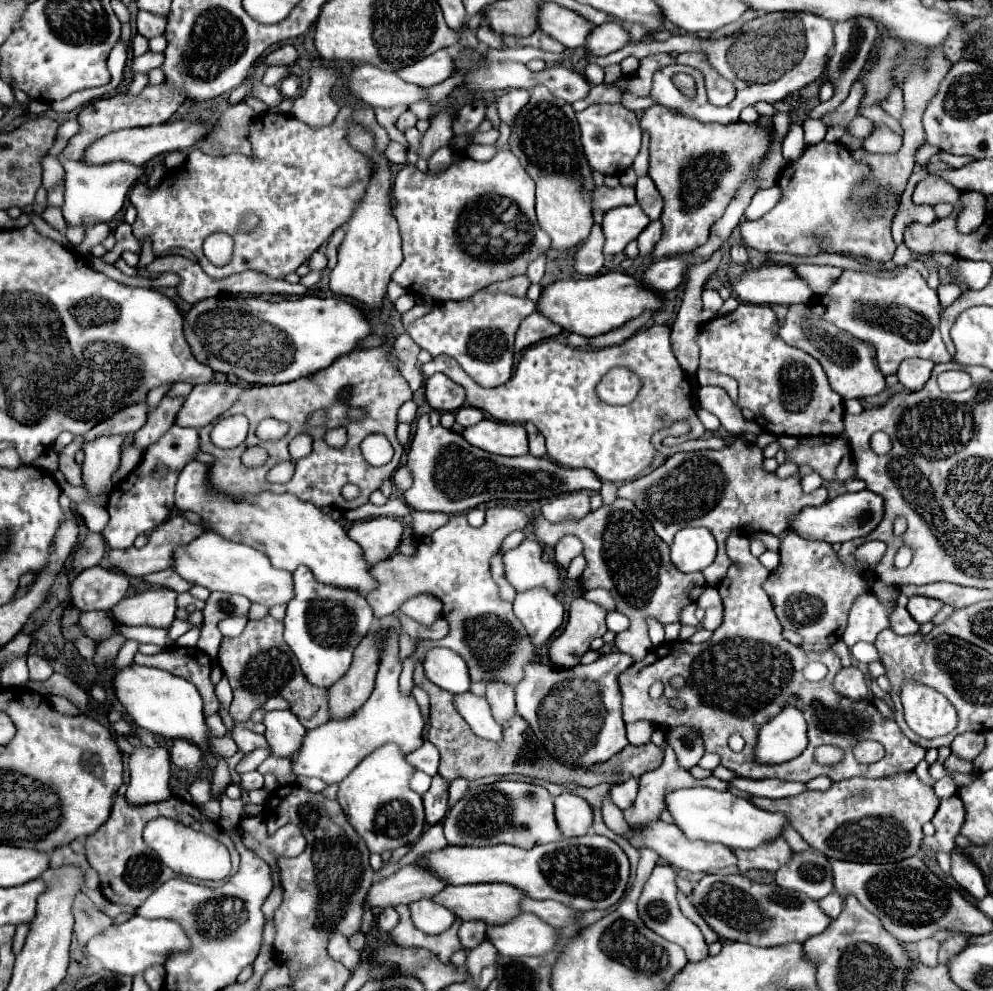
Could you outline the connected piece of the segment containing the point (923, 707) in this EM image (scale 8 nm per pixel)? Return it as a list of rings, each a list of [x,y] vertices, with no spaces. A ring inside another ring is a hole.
[[[906,682],[906,686],[902,686],[900,698],[908,726],[924,738],[944,736],[958,724],[954,706],[950,706],[948,698],[938,694],[936,690]]]

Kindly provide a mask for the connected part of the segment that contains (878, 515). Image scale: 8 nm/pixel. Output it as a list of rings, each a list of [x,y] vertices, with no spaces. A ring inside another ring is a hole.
[[[862,490],[862,492],[846,492],[822,506],[816,508],[804,508],[800,514],[796,514],[794,522],[790,528],[798,530],[804,538],[814,538],[814,540],[826,540],[830,544],[834,542],[846,542],[858,536],[868,536],[884,518],[884,498],[876,492]]]

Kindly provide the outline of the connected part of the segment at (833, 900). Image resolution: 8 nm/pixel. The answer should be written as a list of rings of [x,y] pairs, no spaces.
[[[832,892],[820,900],[820,906],[822,906],[822,910],[826,910],[826,914],[830,914],[830,918],[838,918],[838,914],[844,908],[844,898],[840,894]]]

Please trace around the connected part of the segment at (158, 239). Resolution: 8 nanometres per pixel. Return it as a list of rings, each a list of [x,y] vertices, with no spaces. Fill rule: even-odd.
[[[362,106],[358,110],[342,108],[332,126],[322,130],[310,130],[294,116],[288,114],[274,114],[266,112],[250,126],[250,142],[252,142],[252,156],[242,154],[228,154],[228,156],[208,156],[202,150],[192,150],[186,164],[180,168],[170,170],[160,186],[148,188],[146,184],[134,186],[130,192],[130,202],[138,210],[138,218],[132,224],[132,232],[142,242],[144,236],[152,238],[152,248],[156,256],[164,256],[170,248],[186,248],[194,252],[200,260],[202,270],[210,278],[226,278],[230,274],[238,274],[244,270],[262,270],[272,278],[284,278],[290,272],[296,272],[300,264],[310,260],[310,256],[320,248],[322,242],[330,238],[330,234],[348,222],[358,198],[362,198],[366,190],[366,182],[372,174],[372,162],[354,150],[346,142],[346,122],[354,118],[368,126],[376,136],[376,148],[382,154],[386,150],[386,142],[390,142],[388,132],[376,122],[374,108]],[[250,204],[256,204],[256,216],[260,216],[260,224],[254,232],[238,232],[242,216],[250,212]],[[214,232],[226,232],[234,236],[234,258],[230,264],[218,268],[210,266],[212,262],[204,256],[202,262],[202,242],[206,236]]]

